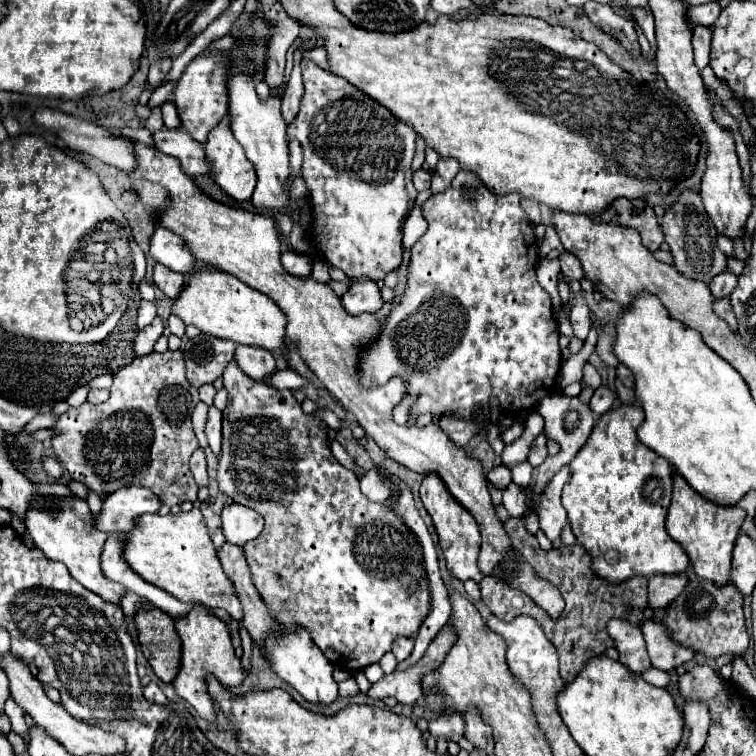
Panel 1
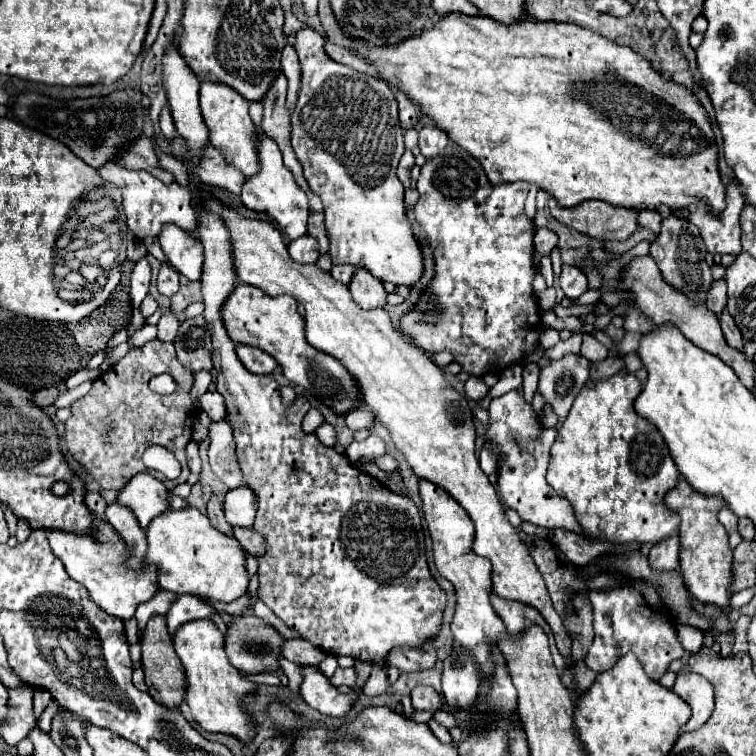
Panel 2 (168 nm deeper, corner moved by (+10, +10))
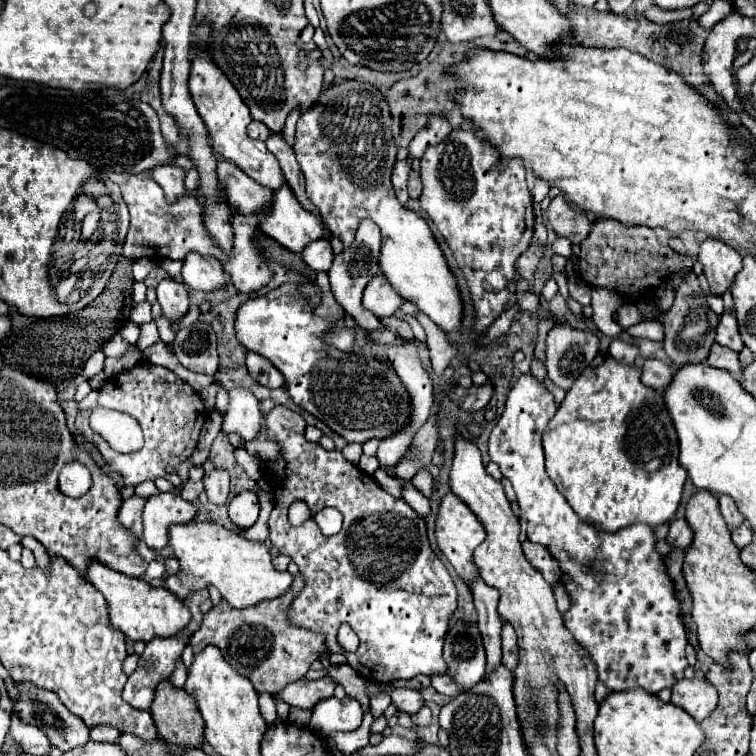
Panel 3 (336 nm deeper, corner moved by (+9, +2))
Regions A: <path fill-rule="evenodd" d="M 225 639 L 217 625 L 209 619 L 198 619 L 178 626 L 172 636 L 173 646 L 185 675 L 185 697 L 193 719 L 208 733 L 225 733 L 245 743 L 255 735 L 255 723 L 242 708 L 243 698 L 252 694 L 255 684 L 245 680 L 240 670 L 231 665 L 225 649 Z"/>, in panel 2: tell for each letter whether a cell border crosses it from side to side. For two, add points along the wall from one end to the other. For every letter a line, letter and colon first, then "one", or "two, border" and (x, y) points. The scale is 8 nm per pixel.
A: one

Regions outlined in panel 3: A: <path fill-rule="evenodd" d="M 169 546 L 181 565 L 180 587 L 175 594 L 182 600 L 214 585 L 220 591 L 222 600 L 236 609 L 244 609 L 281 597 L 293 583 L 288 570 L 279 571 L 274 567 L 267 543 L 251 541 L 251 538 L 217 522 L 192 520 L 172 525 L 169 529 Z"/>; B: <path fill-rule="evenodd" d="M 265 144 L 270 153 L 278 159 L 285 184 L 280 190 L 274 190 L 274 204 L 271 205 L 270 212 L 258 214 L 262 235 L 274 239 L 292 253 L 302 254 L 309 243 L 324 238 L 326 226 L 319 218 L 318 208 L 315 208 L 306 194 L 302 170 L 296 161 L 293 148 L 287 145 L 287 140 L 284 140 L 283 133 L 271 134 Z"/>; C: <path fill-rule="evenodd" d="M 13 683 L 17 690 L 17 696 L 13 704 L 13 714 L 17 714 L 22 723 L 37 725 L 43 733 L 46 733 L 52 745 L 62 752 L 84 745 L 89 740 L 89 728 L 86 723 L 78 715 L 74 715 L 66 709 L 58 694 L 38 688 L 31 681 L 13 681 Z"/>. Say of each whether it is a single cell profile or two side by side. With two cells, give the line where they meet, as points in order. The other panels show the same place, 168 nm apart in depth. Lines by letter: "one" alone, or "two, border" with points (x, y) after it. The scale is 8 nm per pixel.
A: one
B: two, border (285, 184), (303, 208), (318, 216)
C: one

